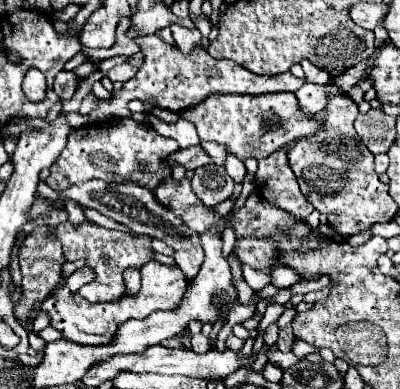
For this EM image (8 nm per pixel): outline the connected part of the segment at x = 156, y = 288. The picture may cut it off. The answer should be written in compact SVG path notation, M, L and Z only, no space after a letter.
M150 261L150 263L142 265L140 273L141 287L140 291L134 295L134 299L130 295L124 295L114 303L90 303L84 297L80 297L78 289L84 283L94 281L96 273L90 267L76 269L70 277L66 277L64 285L60 285L58 291L54 291L54 295L50 299L40 303L40 311L46 311L52 317L52 327L58 329L64 335L64 339L70 339L80 345L108 345L114 341L116 329L124 321L148 317L150 313L154 313L158 309L162 309L162 311L174 309L186 291L188 281L186 281L184 273L180 271L180 267L176 267L176 265L162 265L158 261Z

